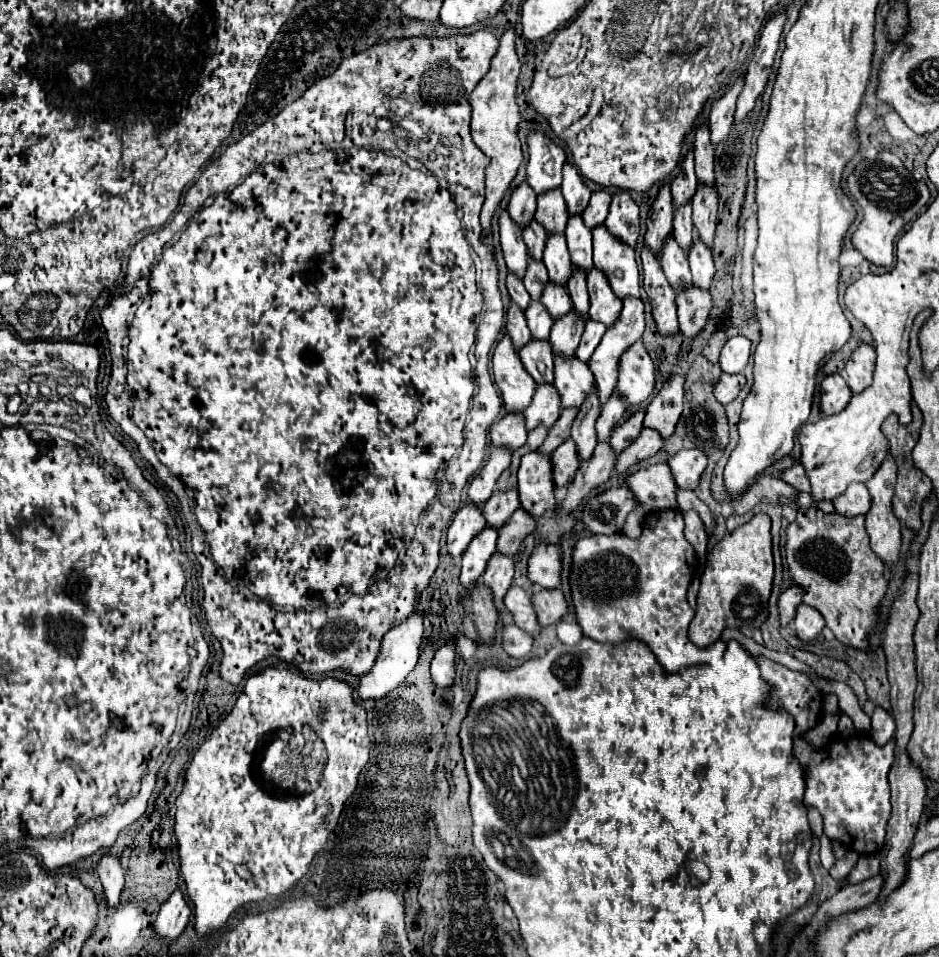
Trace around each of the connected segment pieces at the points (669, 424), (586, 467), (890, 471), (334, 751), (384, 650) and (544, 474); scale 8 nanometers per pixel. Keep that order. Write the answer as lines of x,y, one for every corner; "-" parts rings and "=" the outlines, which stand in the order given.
672,374
662,384
662,388
648,406
644,426
656,428
662,434
662,438
672,436
674,426
682,414
682,396
684,396
682,386
684,386
684,376
=
598,442
594,454
588,460
580,462
578,474
574,476
574,482
570,482
566,498
562,502
562,512
572,512
590,496
594,488
604,484
614,470
616,458
618,454
610,450
608,442
=
886,454
874,476
866,482
872,498
870,512
866,514
866,530
870,534
872,550
882,562
892,564
900,552
900,522
892,512
892,498
896,486
896,462
892,454
=
266,668
260,674
254,674
246,680
244,690
240,692
232,712
212,730
210,738
196,750
190,768
186,772
186,784
176,800
178,812
176,812
176,838
178,838
178,854
180,854
180,870
184,874
188,896
194,902
194,914
196,914
196,932
200,936
212,934
216,928
220,928
234,910
244,906
250,900
264,900
268,896
282,896
290,888
296,886
296,882
306,874
314,854
326,844
328,834
336,828
338,816
344,808
344,802
354,794
358,786
358,774
366,766
370,756
370,738
368,738
368,724
366,724
366,712
362,706
354,704
352,688
336,678
306,678
302,672
292,668
=
412,612
406,622
402,622
396,628
392,628
388,634
384,634
382,646
380,646
380,652
378,652
378,658
376,658
372,670
360,678
358,696
362,700
382,698
390,690
394,690
398,684
404,682
408,672
412,672
416,662
418,662
418,648
420,648
420,642
422,642
422,632
424,632
422,616
420,616
420,612
=
540,450
524,454
520,468
518,468
518,492
520,492
520,504
524,510
528,510
534,518
540,518
546,510
556,508
556,498
554,498
554,480
552,480
552,470
550,470
550,456
544,456

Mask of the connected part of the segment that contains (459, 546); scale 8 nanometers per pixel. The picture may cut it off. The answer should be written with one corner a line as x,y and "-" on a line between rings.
466,502
454,516
452,524
448,526
448,552
458,558
478,534
486,526
486,518
482,518
482,506
474,506
474,502

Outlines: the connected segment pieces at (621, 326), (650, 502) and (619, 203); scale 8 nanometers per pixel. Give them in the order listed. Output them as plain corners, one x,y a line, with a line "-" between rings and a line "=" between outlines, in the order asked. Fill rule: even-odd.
624,298
624,308
620,312
618,322
606,330
602,336
602,342
594,350
588,366
594,372
594,378
598,382
600,400
602,404
610,398
610,394
616,388
618,378
618,360
620,354
632,346
636,340
642,338
644,332
644,306
640,298
=
654,464
628,474
626,486
638,501
638,506
628,514
622,530
630,538
640,536
644,514
648,514
650,510
676,508
676,482
666,464
=
618,190
612,196
610,212
606,216
606,228
630,246
636,246
640,224
638,224
638,204
630,198
630,192

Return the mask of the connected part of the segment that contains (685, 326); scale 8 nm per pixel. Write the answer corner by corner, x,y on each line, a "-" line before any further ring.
690,284
690,290
678,290
676,306
680,330
688,338
694,338
708,320
708,312
712,306
708,290
698,290
698,286

